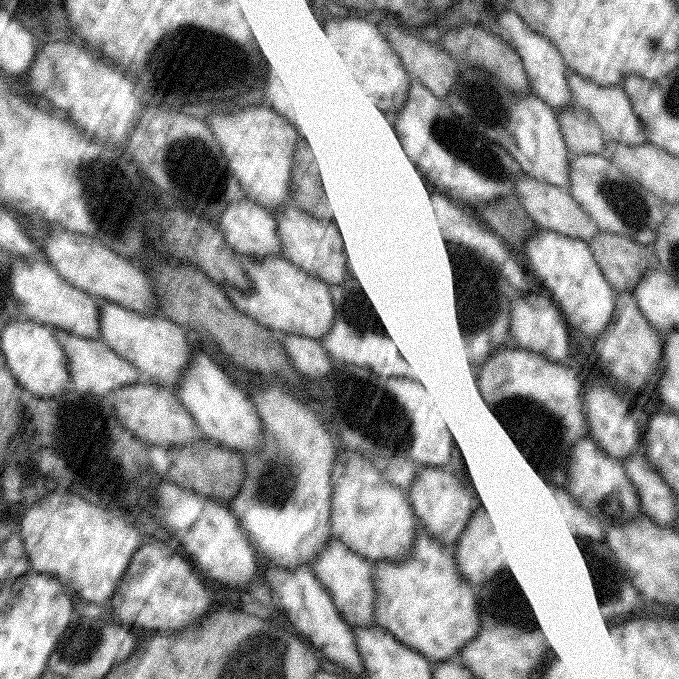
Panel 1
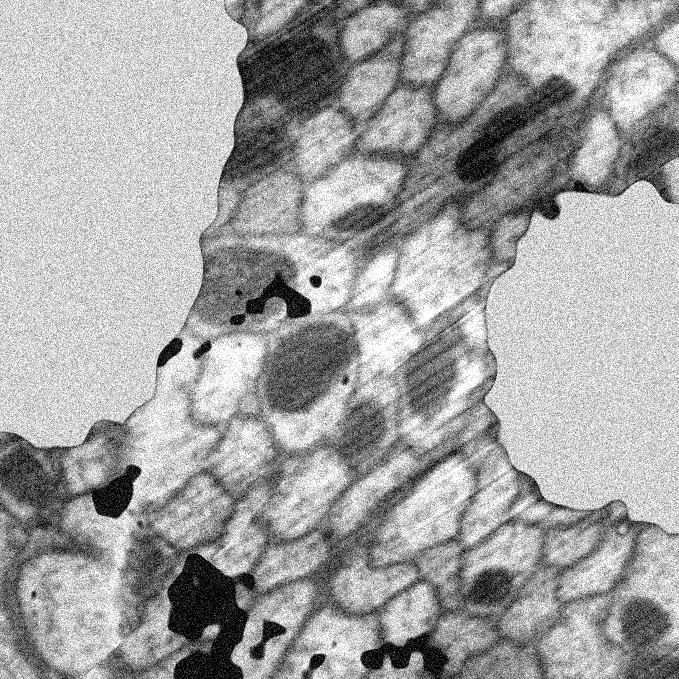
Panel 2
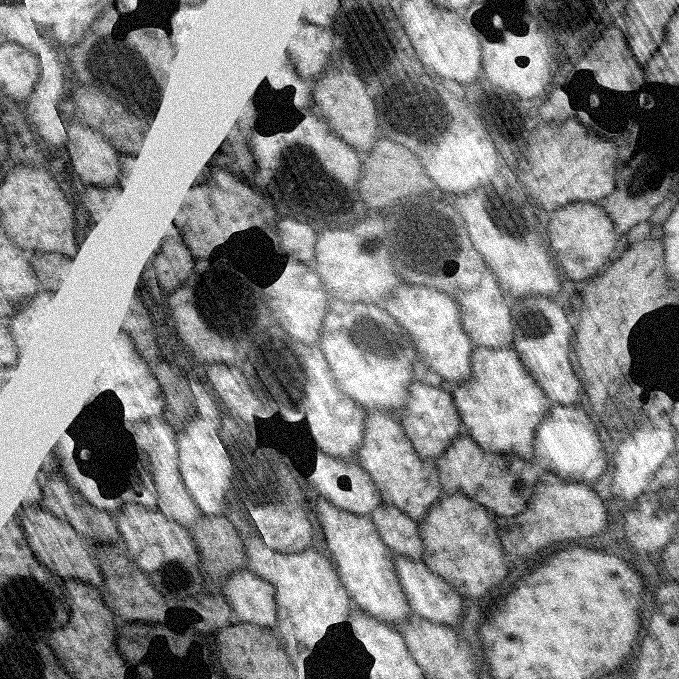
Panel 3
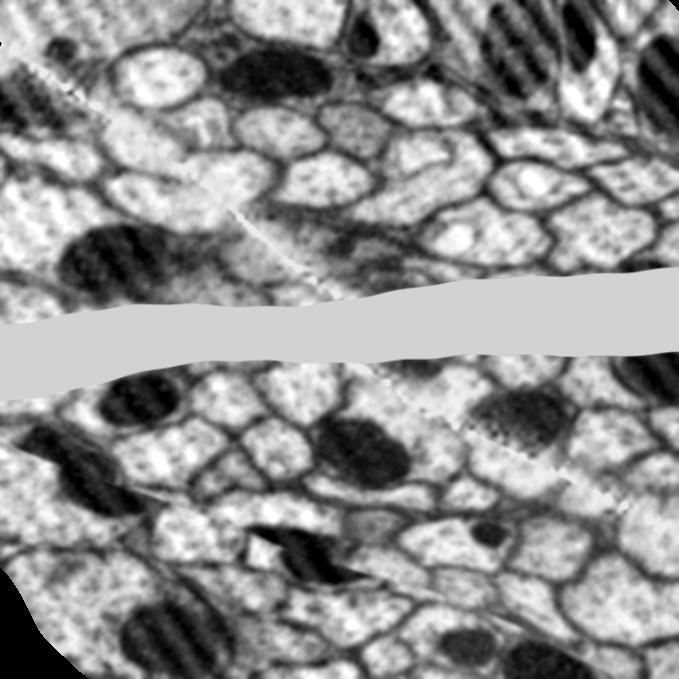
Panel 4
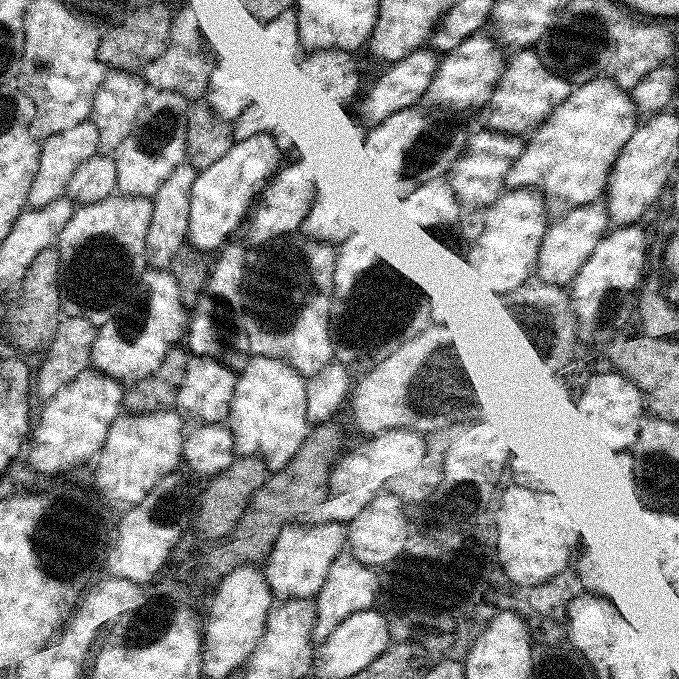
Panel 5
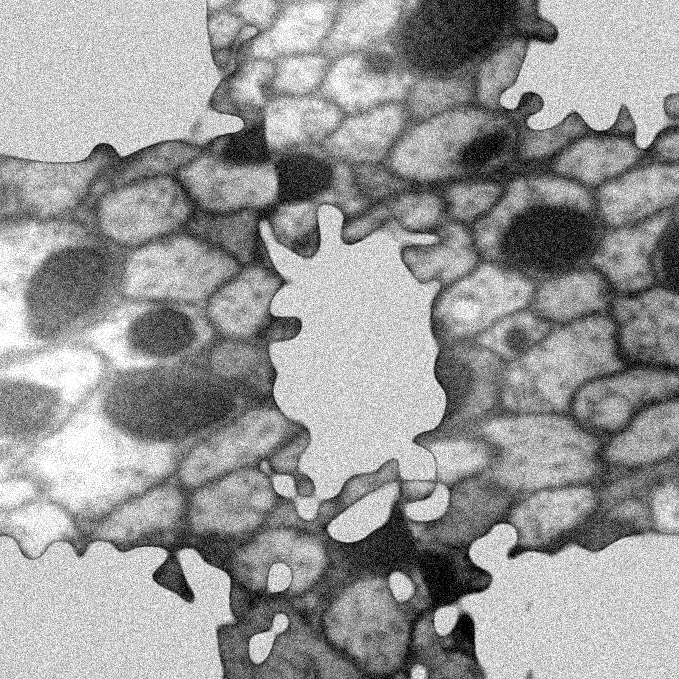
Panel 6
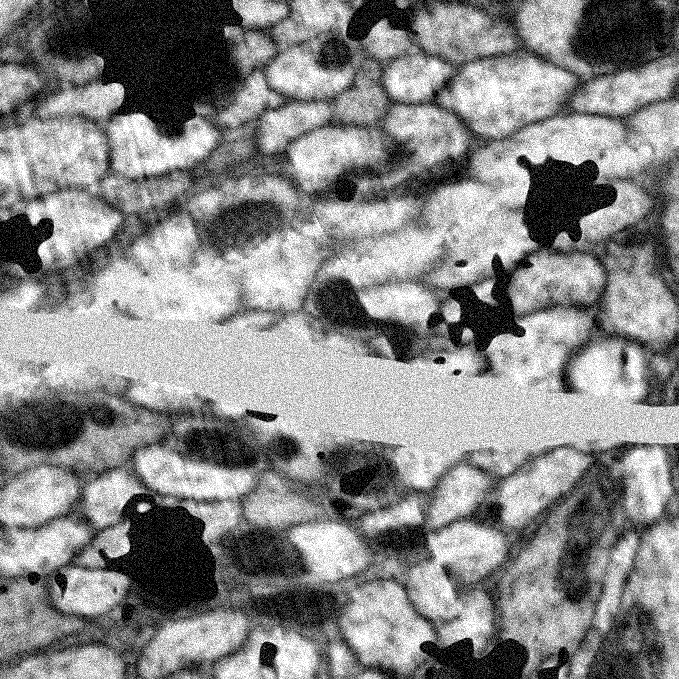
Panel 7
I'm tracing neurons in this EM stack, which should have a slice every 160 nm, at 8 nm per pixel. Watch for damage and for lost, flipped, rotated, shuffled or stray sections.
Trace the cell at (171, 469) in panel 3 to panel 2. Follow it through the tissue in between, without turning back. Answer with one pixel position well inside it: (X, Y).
(498, 487)

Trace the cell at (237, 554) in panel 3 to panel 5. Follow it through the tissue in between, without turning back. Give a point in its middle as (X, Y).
(205, 141)

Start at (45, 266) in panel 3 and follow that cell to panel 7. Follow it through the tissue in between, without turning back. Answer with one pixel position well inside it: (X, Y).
(132, 198)

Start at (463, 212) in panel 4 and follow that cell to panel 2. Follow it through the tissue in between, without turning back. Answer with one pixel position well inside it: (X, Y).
(234, 362)

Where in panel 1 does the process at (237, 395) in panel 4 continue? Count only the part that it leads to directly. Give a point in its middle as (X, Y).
(250, 230)

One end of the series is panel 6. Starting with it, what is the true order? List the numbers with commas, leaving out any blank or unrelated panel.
6, 4, 1, 5, 2, 7, 3

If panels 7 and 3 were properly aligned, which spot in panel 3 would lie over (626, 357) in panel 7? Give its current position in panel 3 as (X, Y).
(591, 479)

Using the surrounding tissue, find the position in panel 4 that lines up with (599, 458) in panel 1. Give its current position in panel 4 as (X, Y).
(557, 456)

